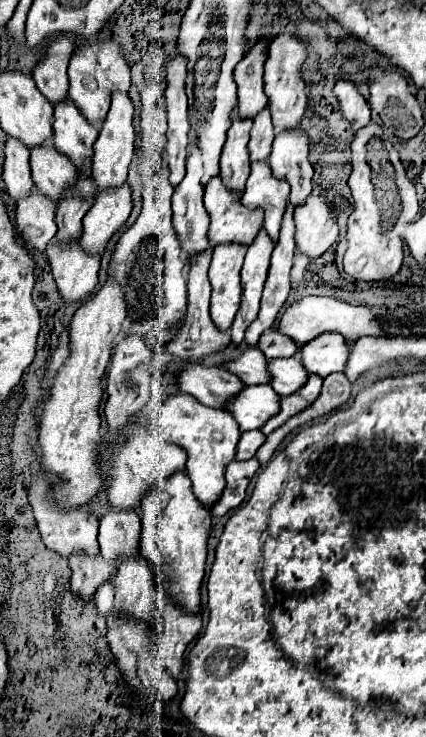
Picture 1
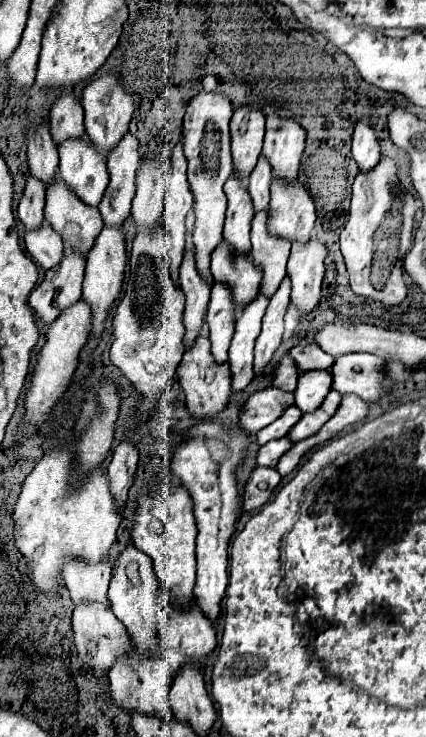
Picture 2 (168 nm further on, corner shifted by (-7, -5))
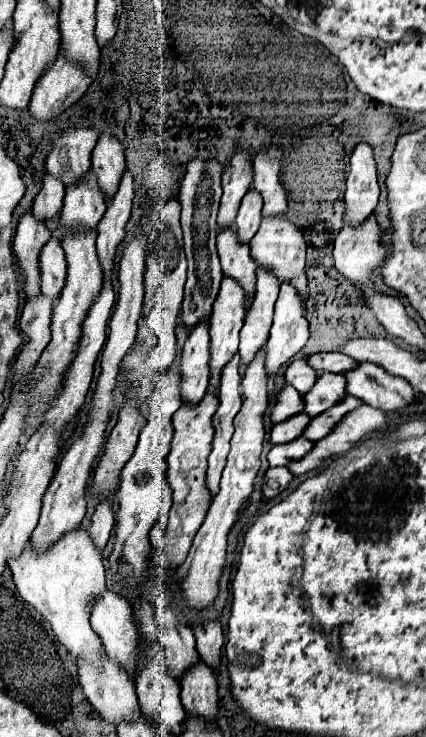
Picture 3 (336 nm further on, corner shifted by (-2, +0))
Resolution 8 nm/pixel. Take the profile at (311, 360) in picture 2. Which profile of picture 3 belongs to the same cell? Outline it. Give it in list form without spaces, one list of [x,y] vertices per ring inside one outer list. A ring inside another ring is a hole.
[[[319,352],[319,354],[311,354],[307,356],[307,362],[313,370],[319,370],[319,374],[323,372],[335,372],[335,374],[343,374],[351,368],[357,366],[357,362],[341,352]]]

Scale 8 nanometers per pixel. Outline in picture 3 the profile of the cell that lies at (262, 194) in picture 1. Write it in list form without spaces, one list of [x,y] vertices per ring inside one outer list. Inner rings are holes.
[[[259,266],[255,276],[257,276],[255,294],[251,298],[251,306],[247,310],[245,324],[241,328],[241,344],[239,344],[241,374],[245,372],[247,364],[253,360],[259,346],[263,346],[269,338],[273,308],[279,294],[279,280],[275,278],[275,274],[271,274],[271,270],[267,270],[265,266]]]

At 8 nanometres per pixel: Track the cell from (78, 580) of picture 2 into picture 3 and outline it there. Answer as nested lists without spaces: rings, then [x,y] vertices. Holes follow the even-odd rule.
[[[107,588],[103,594],[99,594],[99,598],[91,600],[91,628],[99,634],[107,656],[119,662],[131,676],[135,676],[135,652],[139,646],[139,632],[133,622],[129,602],[121,594]]]

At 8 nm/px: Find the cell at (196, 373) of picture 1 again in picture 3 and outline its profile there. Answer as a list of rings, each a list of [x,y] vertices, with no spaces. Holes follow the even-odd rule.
[[[285,384],[277,392],[275,406],[273,406],[273,412],[271,412],[271,420],[273,422],[283,422],[289,416],[299,414],[299,412],[303,412],[303,398],[301,398],[301,394],[293,386]]]

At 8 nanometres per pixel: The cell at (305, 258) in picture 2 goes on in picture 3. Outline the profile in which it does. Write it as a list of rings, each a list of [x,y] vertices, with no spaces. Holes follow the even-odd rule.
[[[289,282],[281,284],[275,304],[273,326],[267,342],[267,374],[275,376],[283,364],[297,354],[309,338],[309,322],[305,318],[305,300]]]

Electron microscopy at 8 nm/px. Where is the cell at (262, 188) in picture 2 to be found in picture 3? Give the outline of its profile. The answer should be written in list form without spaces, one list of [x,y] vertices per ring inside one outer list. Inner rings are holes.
[[[251,188],[243,196],[239,214],[237,214],[237,222],[235,222],[241,242],[249,242],[255,236],[259,222],[261,222],[261,210],[263,210],[261,204],[263,204],[263,198],[259,198],[259,190],[255,190],[255,188]]]

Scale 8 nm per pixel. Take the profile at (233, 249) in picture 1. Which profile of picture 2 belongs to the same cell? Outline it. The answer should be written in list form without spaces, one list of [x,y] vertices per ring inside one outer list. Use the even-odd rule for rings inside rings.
[[[216,283],[212,287],[208,311],[206,311],[206,323],[210,327],[210,345],[212,345],[212,359],[214,363],[222,365],[228,359],[228,347],[234,335],[234,309],[232,293],[222,283]]]

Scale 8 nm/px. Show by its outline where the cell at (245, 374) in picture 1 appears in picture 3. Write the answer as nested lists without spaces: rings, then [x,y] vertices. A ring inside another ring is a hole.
[[[295,358],[285,370],[285,382],[295,386],[295,390],[299,390],[301,394],[305,394],[315,384],[315,380],[317,380],[317,372],[311,370],[305,358]]]

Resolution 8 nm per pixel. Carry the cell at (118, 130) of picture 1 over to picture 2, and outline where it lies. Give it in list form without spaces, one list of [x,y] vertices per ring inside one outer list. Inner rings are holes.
[[[128,133],[108,155],[110,185],[98,207],[106,227],[120,227],[130,215],[130,203],[136,193],[138,165],[138,139]]]

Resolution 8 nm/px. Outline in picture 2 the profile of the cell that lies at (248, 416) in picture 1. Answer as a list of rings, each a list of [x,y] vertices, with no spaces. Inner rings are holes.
[[[296,405],[288,407],[288,411],[284,411],[284,415],[280,415],[280,419],[276,419],[276,423],[264,427],[264,431],[258,431],[258,443],[264,445],[268,441],[288,437],[292,427],[300,421],[300,415],[302,415],[302,411]]]

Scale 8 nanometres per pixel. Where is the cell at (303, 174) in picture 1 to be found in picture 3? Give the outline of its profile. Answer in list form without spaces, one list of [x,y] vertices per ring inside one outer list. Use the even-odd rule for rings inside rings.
[[[287,216],[283,218],[263,218],[261,226],[251,240],[251,256],[259,266],[267,266],[275,272],[279,282],[289,280],[297,292],[305,298],[307,296],[307,276],[305,276],[305,252],[307,252],[307,240],[303,236],[303,230],[293,224]]]

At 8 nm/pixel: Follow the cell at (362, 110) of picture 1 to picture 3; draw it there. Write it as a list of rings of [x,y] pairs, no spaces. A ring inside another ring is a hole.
[[[359,142],[353,148],[349,176],[347,176],[347,192],[345,192],[345,220],[351,224],[361,224],[377,206],[379,184],[377,184],[377,162],[373,156],[373,148],[365,142]]]

